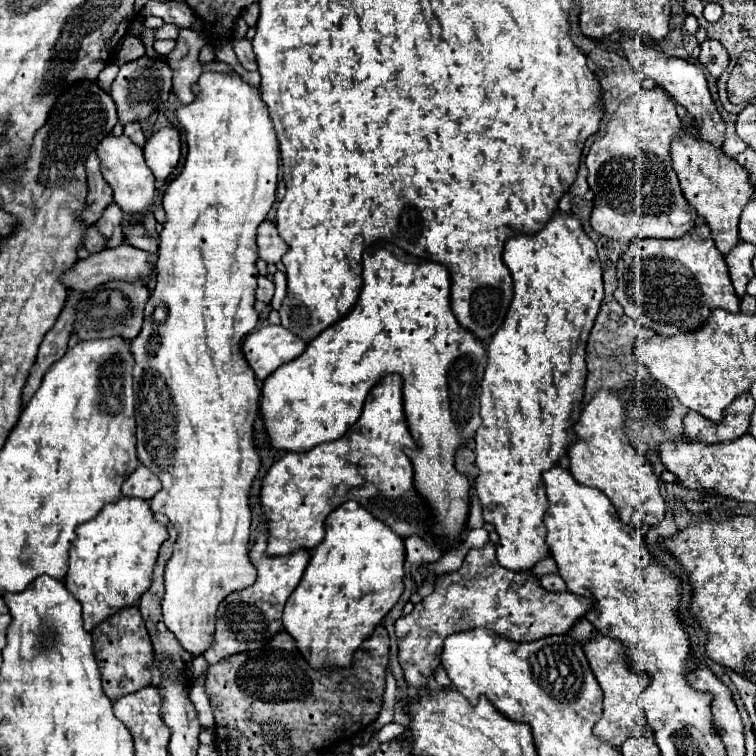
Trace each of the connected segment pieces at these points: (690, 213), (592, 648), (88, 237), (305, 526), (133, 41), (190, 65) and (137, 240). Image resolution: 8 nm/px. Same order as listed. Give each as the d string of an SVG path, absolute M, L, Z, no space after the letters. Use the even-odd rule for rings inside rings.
M658 86L640 90L620 102L606 126L606 134L592 142L586 156L588 186L594 192L594 210L590 216L594 232L612 240L672 240L696 226L698 214L686 202L670 160L670 146L682 130L680 126L676 104Z
M596 634L592 640L588 640L584 644L584 652L586 652L590 668L604 692L604 714L596 722L594 730L602 740L608 740L612 746L620 746L626 738L632 736L638 714L644 714L644 708L638 704L638 698L640 698L640 692L648 686L648 674L646 672L634 674L630 670L622 644L604 634Z
M92 224L90 228L88 228L88 232L84 234L84 248L88 250L88 252L102 252L102 250L106 250L106 238L100 234L100 230L96 228L96 224Z
M388 374L372 388L372 392L366 398L362 416L346 432L346 436L334 442L324 442L320 446L314 446L308 452L288 452L272 464L272 468L262 480L262 490L260 490L260 502L268 520L268 550L266 552L270 556L278 556L278 554L282 556L296 548L314 548L324 538L326 516L334 508L338 508L344 500L356 500L358 504L362 504L370 514L374 514L388 528L392 528L400 538L408 538L414 534L420 538L434 536L432 508L414 488L412 462L404 454L404 448L416 448L416 442L412 440L408 422L404 416L402 378L398 374Z
M126 36L122 39L120 49L118 50L118 64L136 60L145 54L145 47L135 36Z
M180 28L176 48L168 54L168 60L174 70L174 94L182 104L194 100L192 86L198 82L202 74L202 66L198 66L198 52L206 44L206 36L194 32L192 28Z
M134 224L128 228L128 238L126 238L126 244L132 244L140 250L148 250L148 252L156 252L158 250L158 242L148 238L146 230L142 228L142 224Z

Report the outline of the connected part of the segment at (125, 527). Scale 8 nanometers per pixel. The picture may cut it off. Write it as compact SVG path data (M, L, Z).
M120 496L116 502L106 504L96 518L80 524L76 528L76 534L78 538L70 548L68 574L64 578L64 584L74 594L74 598L82 604L84 628L90 632L96 622L104 620L106 616L112 616L112 612L118 612L120 608L126 606L134 606L136 600L148 590L152 568L156 564L162 542L168 538L168 530L154 520L154 514L146 500Z

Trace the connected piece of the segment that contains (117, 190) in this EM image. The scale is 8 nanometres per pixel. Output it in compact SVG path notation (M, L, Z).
M108 136L108 140L102 140L102 144L98 148L98 156L102 162L104 178L114 190L114 202L122 208L122 212L126 212L126 214L154 212L154 202L152 202L156 196L154 174L146 166L142 150L128 136L120 136L120 138Z

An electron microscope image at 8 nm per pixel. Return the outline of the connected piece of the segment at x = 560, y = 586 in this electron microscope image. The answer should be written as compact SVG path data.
M544 574L544 576L540 576L540 584L546 590L550 590L550 592L562 592L562 590L566 590L566 584L564 584L564 580L558 574Z

